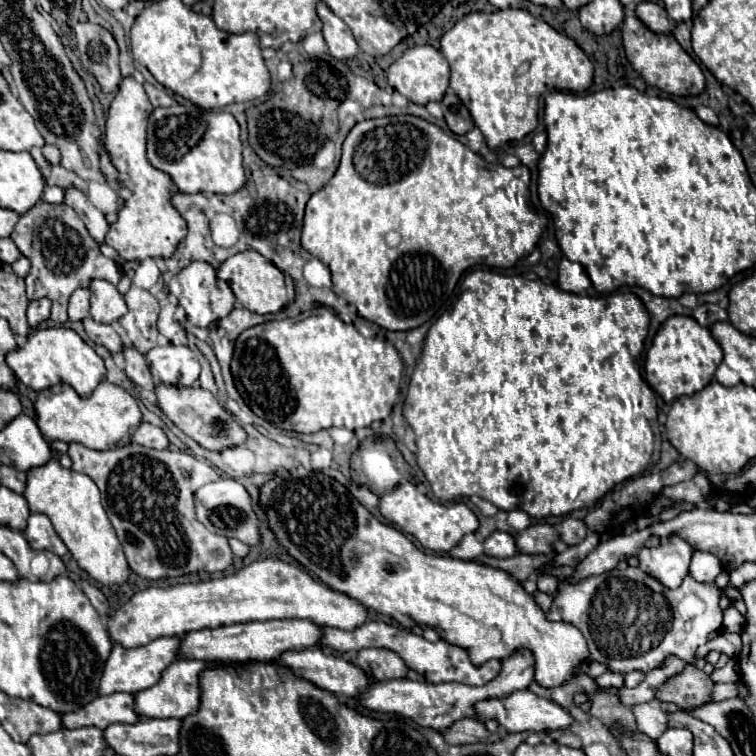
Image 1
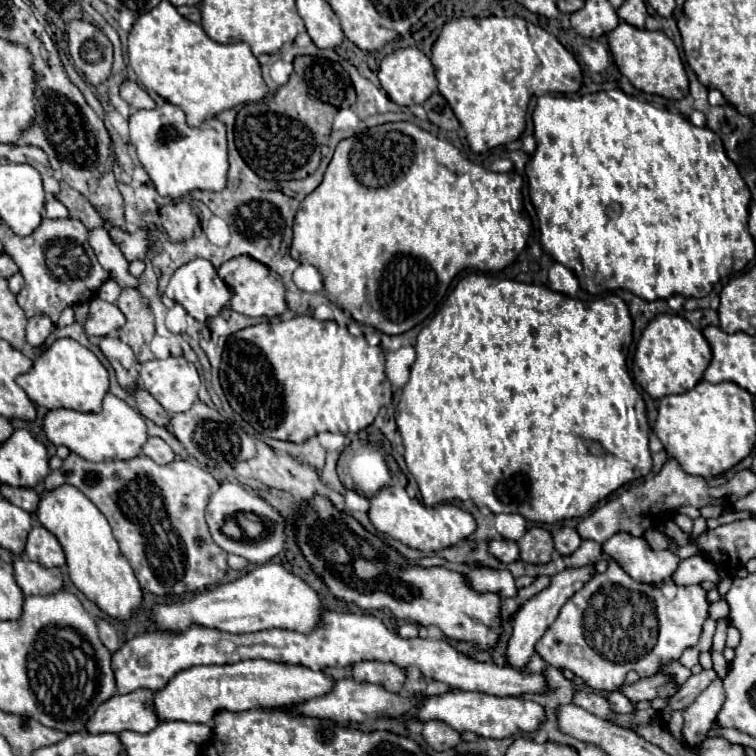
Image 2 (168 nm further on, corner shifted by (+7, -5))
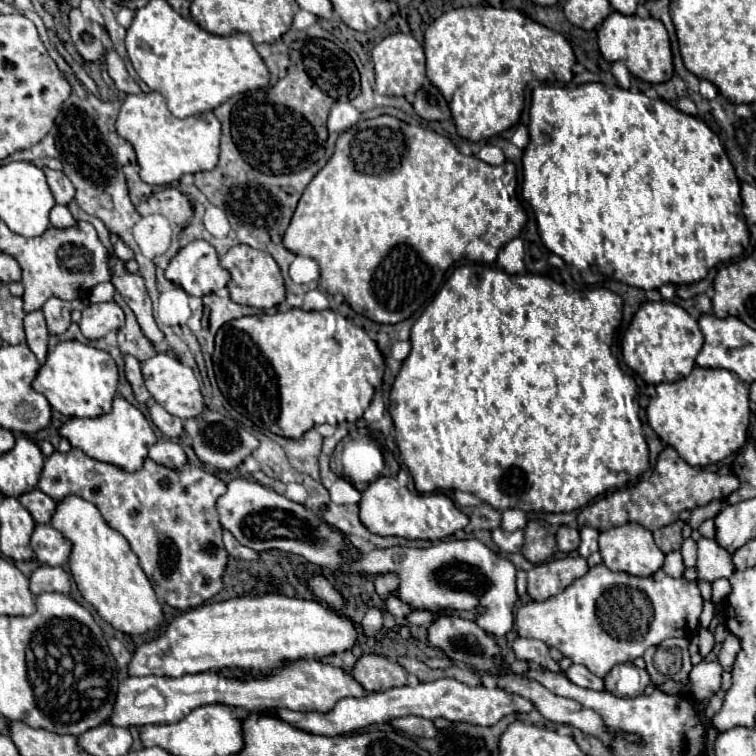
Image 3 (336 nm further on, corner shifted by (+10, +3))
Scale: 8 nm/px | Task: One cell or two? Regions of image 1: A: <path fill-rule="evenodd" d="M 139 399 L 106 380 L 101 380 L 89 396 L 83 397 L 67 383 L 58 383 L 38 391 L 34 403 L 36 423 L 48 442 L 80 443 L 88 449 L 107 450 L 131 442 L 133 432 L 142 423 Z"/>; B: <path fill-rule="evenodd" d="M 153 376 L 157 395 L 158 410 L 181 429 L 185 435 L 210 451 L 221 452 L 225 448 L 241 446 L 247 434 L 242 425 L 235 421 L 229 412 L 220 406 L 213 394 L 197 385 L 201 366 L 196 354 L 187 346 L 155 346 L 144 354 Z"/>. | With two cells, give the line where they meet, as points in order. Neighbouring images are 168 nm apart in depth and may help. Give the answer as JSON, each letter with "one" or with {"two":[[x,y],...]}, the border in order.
{"A":"one","B":{"two":[[156,384],[158,382],[165,382],[168,385],[196,385]]}}

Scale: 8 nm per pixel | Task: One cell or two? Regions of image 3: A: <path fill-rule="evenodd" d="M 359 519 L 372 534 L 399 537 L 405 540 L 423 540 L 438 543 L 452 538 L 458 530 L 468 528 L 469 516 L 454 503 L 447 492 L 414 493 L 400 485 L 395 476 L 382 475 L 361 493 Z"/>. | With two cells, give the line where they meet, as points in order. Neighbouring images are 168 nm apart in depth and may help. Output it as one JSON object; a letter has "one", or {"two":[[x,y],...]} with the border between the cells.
{"A":"one"}

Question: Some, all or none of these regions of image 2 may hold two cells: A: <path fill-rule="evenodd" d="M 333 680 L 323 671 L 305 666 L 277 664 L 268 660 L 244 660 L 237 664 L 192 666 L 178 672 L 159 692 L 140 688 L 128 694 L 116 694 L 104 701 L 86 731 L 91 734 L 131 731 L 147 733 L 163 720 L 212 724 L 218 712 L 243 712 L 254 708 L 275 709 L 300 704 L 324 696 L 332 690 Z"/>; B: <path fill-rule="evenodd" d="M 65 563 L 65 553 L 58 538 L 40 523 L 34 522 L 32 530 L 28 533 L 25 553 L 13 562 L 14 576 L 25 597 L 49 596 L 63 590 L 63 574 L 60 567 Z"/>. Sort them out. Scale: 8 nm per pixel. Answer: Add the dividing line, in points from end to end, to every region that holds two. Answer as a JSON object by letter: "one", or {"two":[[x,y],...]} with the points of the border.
{"A":{"two":[[155,693],[153,696],[153,707],[161,720]]},"B":{"two":[[22,555],[44,567],[59,567]]}}

